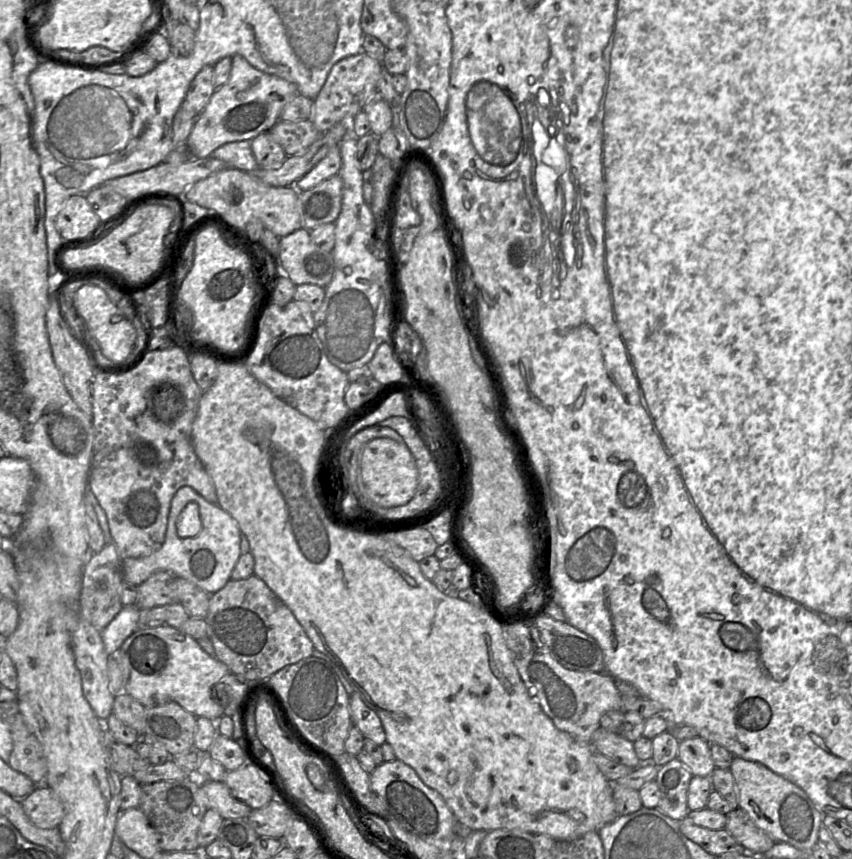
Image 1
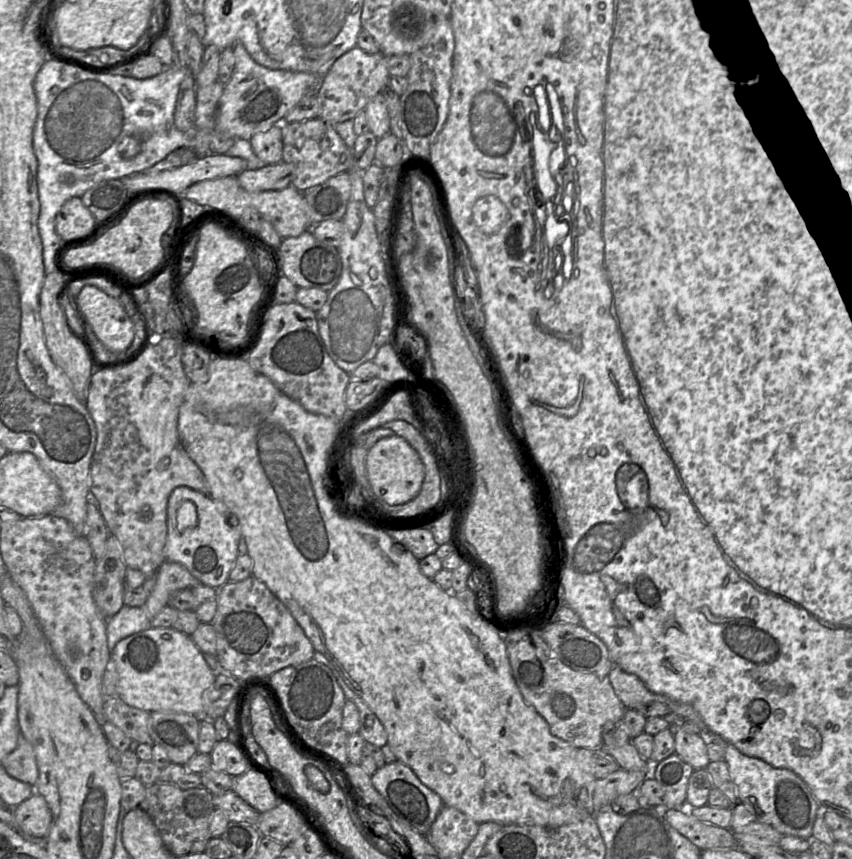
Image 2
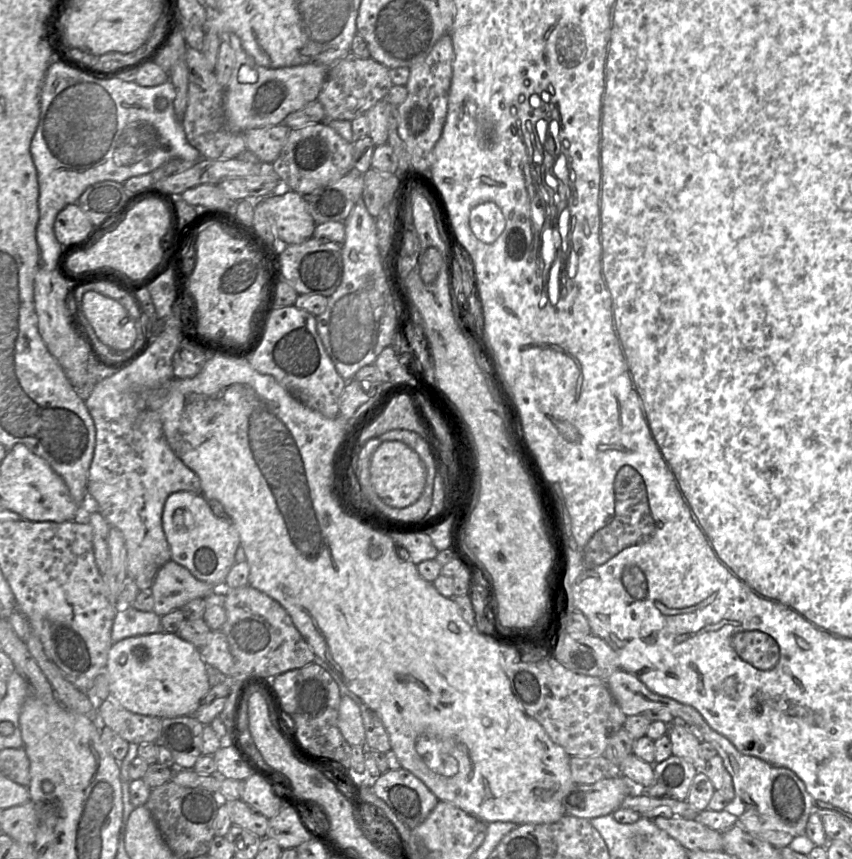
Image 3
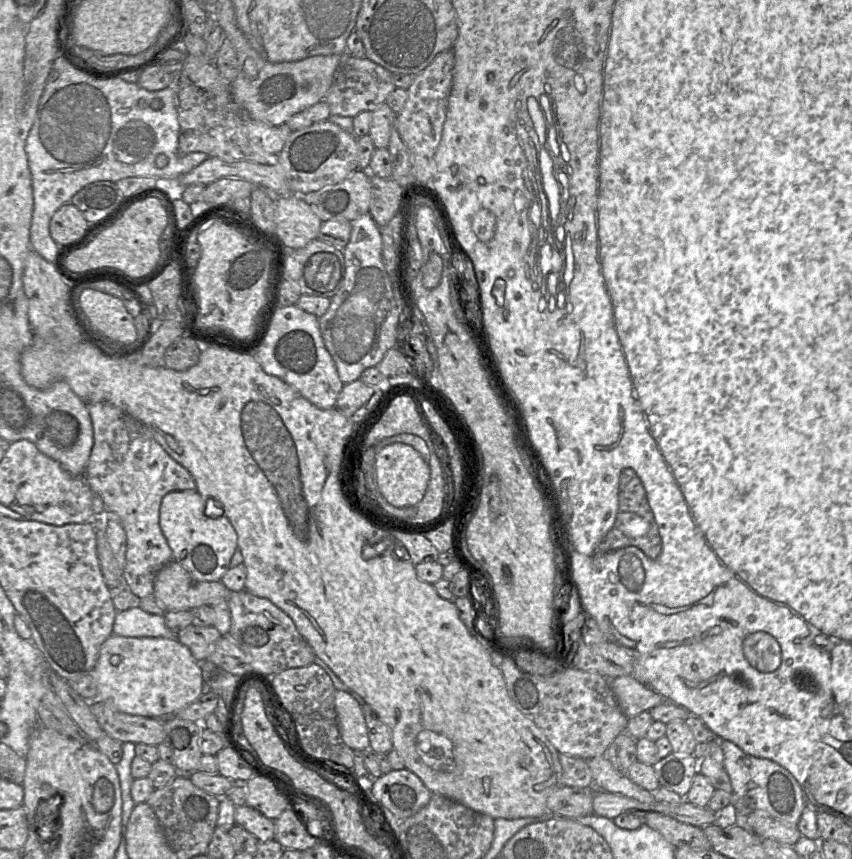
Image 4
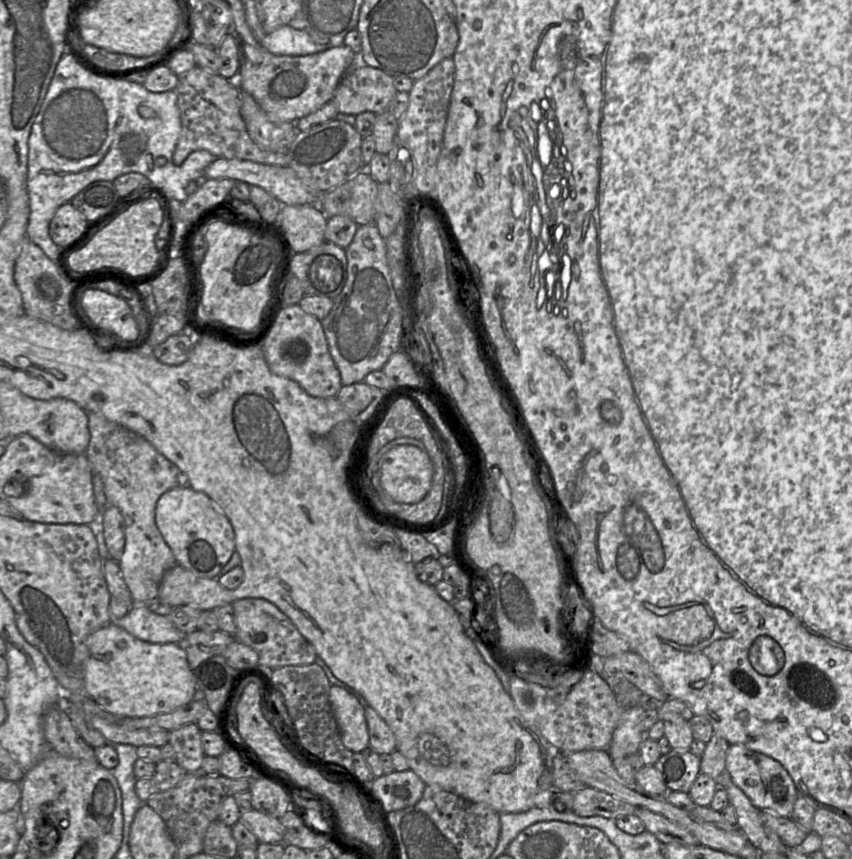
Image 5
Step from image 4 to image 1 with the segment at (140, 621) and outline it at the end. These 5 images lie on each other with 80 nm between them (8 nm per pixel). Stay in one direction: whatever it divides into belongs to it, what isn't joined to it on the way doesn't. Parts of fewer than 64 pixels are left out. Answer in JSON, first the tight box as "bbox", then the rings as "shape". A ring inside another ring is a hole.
{"bbox":[101,605,140,654],"shape":[[[126,605],[101,631],[106,652],[116,654],[122,643],[139,627],[140,609],[136,605]]]}

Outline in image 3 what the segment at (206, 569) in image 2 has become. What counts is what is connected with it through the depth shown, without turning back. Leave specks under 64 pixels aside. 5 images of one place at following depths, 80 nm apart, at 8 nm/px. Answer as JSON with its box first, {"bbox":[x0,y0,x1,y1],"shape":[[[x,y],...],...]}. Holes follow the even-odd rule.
{"bbox":[162,491,240,587],"shape":[[[177,491],[166,498],[162,512],[162,528],[170,547],[171,560],[185,567],[196,579],[213,587],[224,587],[224,582],[235,562],[240,536],[231,520],[218,518],[212,513],[208,501],[201,493]],[[176,509],[188,509],[193,517],[189,527],[175,527],[173,515]]]}

